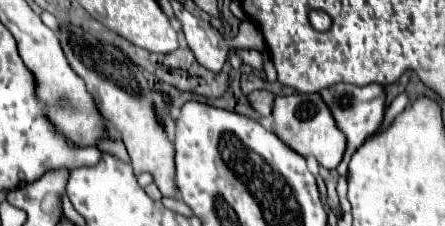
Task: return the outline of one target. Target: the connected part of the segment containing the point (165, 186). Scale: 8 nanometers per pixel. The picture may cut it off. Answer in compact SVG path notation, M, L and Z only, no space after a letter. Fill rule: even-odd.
M60 22L58 40L66 54L72 70L86 82L88 92L92 92L96 106L100 108L104 120L122 136L122 142L130 154L134 174L150 172L160 192L170 198L178 198L178 188L174 180L174 146L168 140L164 126L156 120L154 114L154 92L148 86L142 70L132 64L118 48L112 44L100 42L92 34L84 32L72 22Z

